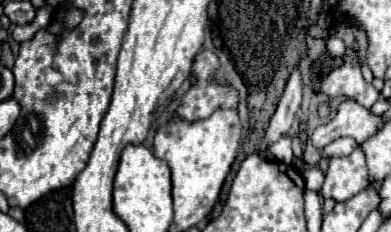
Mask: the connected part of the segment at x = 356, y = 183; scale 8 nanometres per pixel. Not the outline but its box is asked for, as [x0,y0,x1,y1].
[321,145,369,203]

